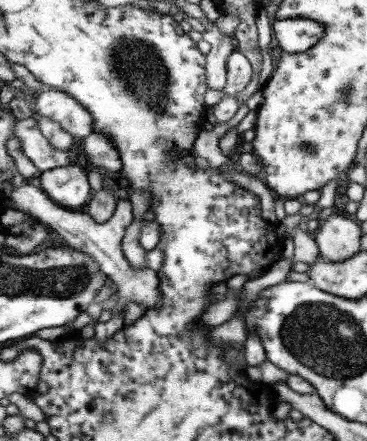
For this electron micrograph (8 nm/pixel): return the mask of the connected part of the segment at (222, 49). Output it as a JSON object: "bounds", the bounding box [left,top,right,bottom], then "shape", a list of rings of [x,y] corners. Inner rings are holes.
{"bounds":[203,23,235,91],"shape":[[[207,23],[205,27],[207,31],[203,33],[203,39],[211,45],[211,53],[207,55],[207,79],[211,83],[211,89],[223,91],[229,83],[227,63],[229,57],[235,53],[235,37],[227,37],[215,23]]]}

